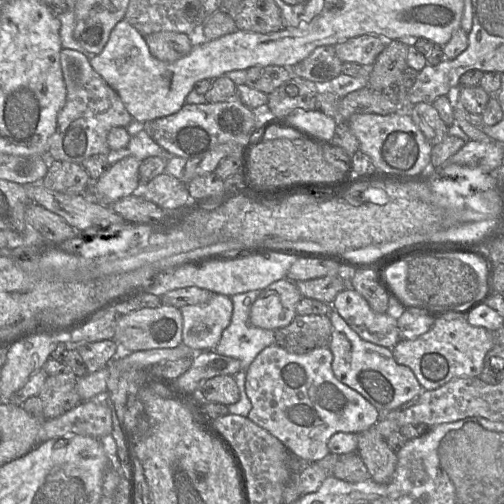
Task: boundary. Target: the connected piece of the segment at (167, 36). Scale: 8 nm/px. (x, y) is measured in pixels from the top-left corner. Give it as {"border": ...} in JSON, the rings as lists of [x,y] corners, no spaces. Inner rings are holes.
{"border":[[[160,31],[144,36],[151,54],[164,62],[186,56],[193,47],[193,38],[185,33]]]}

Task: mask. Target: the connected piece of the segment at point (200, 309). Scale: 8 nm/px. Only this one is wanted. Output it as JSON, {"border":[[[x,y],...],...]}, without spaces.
{"border":[[[213,293],[204,303],[180,308],[183,317],[182,342],[195,350],[214,350],[231,322],[231,297]]]}

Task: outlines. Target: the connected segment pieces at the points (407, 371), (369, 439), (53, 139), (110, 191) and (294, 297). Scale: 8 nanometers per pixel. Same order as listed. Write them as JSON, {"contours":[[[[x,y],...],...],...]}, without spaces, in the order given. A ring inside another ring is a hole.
{"contours":[[[[333,307],[329,319],[333,332],[328,347],[333,354],[332,371],[335,377],[360,393],[378,411],[395,410],[426,391],[410,368],[394,360],[392,349],[363,340]]],[[[375,427],[357,433],[357,453],[367,467],[371,479],[380,484],[391,482],[397,467],[398,459],[386,440]]],[[[62,48],[60,64],[66,86],[66,103],[57,116],[57,127],[49,139],[48,160],[82,163],[95,154],[110,152],[107,142],[113,127],[127,127],[134,118],[126,109],[118,93],[93,69],[81,52]]],[[[127,156],[112,164],[98,180],[91,183],[91,193],[97,201],[111,205],[113,202],[138,194],[141,160]]],[[[284,278],[263,289],[250,309],[253,326],[277,330],[288,326],[296,314],[302,295],[295,282]]]]}

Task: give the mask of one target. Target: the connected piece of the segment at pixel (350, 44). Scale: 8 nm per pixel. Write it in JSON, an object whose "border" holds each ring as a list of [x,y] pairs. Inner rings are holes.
{"border":[[[362,35],[334,46],[337,57],[343,62],[354,62],[371,67],[385,49],[387,40],[376,35]]]}

